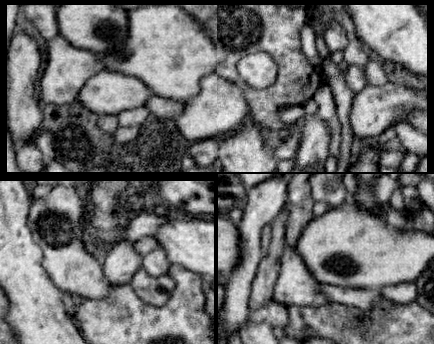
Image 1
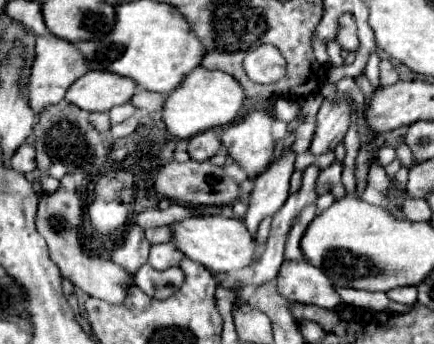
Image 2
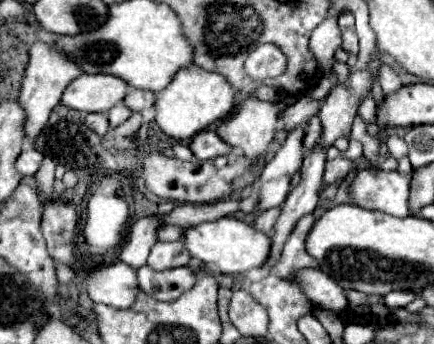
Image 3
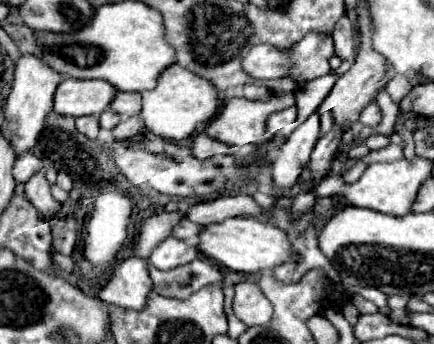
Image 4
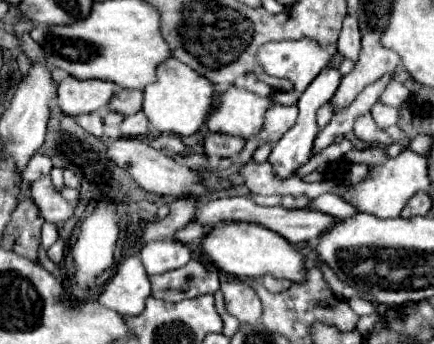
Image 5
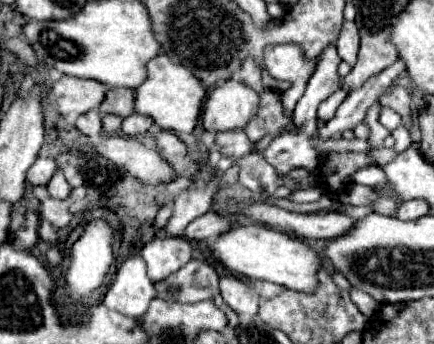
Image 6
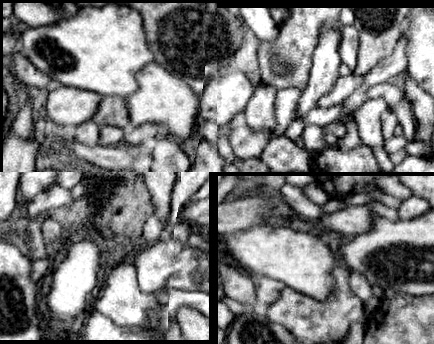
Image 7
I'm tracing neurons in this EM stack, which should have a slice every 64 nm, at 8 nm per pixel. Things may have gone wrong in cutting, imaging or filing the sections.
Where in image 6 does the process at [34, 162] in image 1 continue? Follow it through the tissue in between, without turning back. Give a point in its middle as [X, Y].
[41, 175]

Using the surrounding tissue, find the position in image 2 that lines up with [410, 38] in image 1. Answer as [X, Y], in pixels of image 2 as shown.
[418, 33]

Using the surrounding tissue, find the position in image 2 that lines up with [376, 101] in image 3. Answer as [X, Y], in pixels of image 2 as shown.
[376, 101]

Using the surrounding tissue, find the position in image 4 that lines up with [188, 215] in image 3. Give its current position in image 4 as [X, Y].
[195, 212]

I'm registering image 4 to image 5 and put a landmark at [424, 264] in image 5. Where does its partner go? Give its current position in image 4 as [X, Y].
[431, 261]

